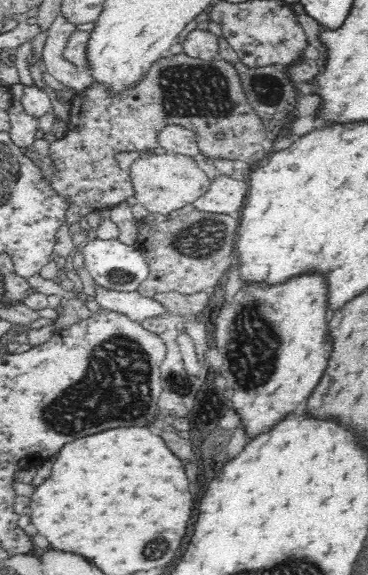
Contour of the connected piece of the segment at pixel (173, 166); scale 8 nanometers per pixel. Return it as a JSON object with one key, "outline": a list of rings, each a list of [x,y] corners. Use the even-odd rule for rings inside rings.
{"outline":[[[165,150],[134,160],[128,171],[137,202],[149,212],[160,214],[168,214],[193,203],[210,184],[208,176],[192,156]]]}

